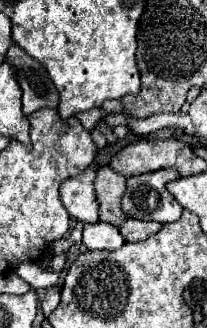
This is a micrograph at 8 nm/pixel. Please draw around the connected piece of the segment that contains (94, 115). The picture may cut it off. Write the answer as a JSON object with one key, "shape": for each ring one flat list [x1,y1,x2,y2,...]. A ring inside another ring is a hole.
{"shape":[[96,108,96,110,88,110,88,112,84,112,78,120,82,122,82,126,84,126,86,130,92,130,92,128,96,128,96,124,98,124,104,116,106,116,106,112,100,110,100,108]]}

